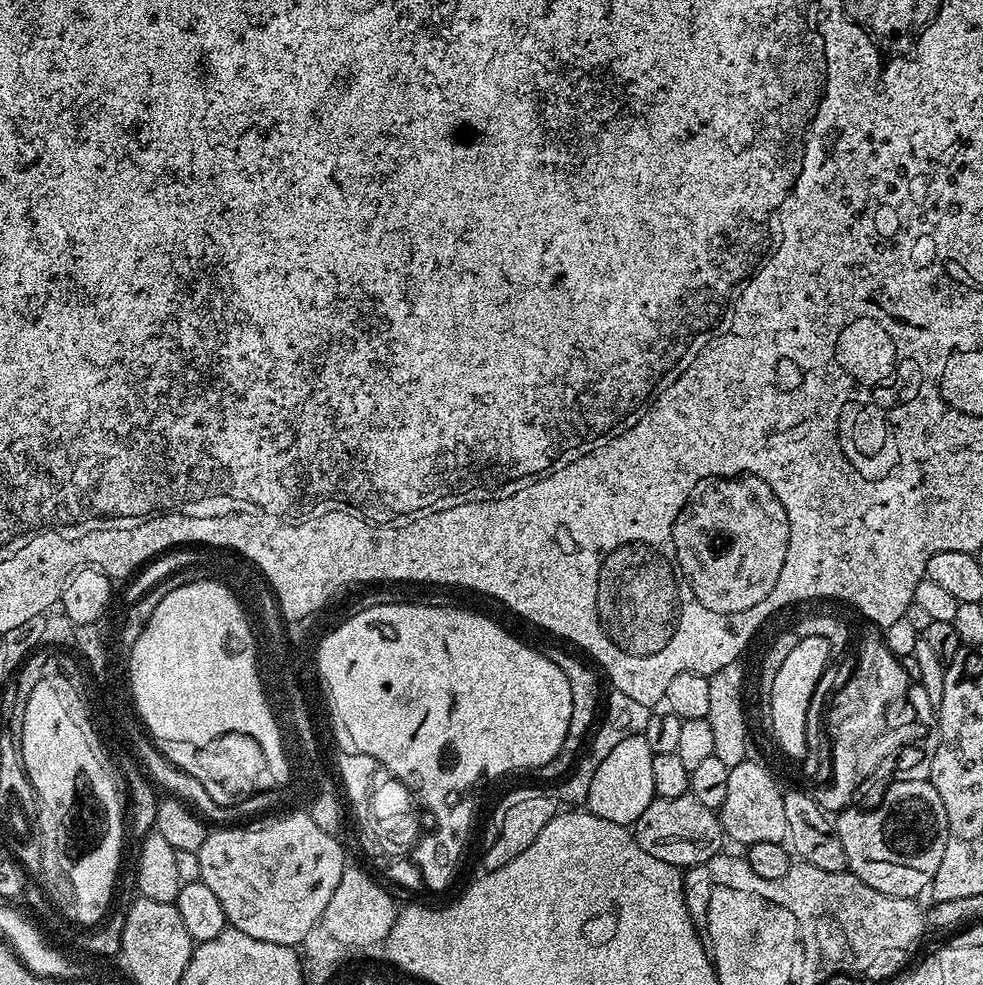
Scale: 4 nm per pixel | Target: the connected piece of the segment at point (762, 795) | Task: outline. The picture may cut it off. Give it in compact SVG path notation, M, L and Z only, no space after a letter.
M745 762L730 768L726 800L718 810L725 837L736 844L751 846L758 842L781 843L787 837L786 809L782 807L784 792L776 780L760 764Z

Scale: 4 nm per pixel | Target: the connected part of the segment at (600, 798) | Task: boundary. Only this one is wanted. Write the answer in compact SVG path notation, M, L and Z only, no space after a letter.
M643 735L626 738L626 742L618 742L610 755L602 761L602 766L594 770L594 782L590 782L587 811L598 818L606 818L606 822L614 822L625 826L635 825L637 818L650 806L656 796L654 790L653 752Z

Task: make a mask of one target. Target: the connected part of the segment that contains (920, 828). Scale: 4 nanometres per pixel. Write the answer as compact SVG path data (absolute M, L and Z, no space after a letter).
M897 779L884 792L877 808L869 812L859 812L856 806L841 811L835 817L836 832L842 838L842 846L846 850L848 868L859 880L866 882L874 890L891 896L919 897L919 892L931 885L934 874L938 870L938 862L942 862L942 854L948 841L948 823L946 822L946 806L942 806L942 798L938 798L938 790L928 780Z

